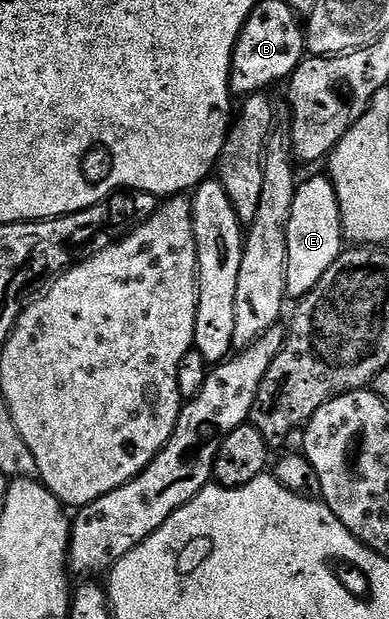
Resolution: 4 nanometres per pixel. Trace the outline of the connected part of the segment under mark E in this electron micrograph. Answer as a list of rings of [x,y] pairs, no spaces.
[[[328,177],[309,178],[298,185],[295,204],[291,204],[291,220],[287,224],[287,276],[285,292],[290,299],[306,298],[323,280],[323,272],[335,264],[343,249],[341,205]]]

